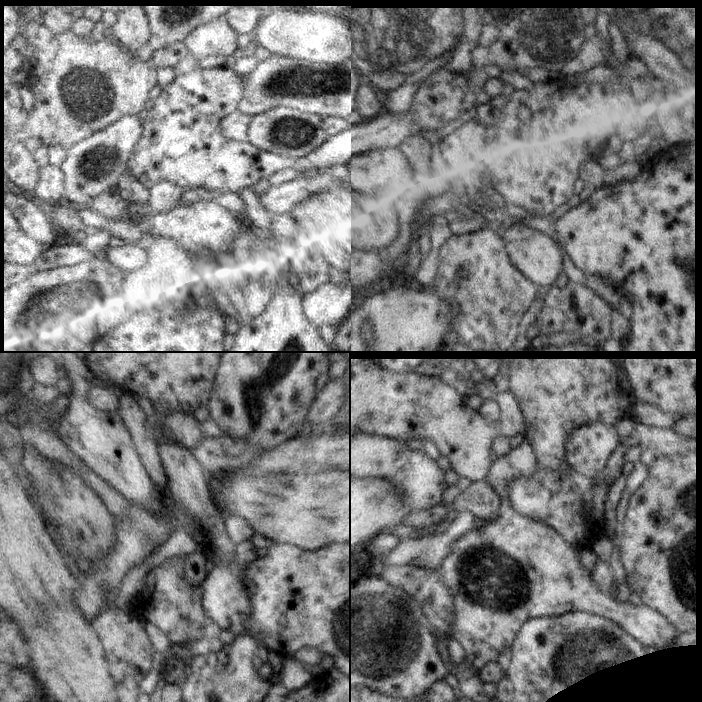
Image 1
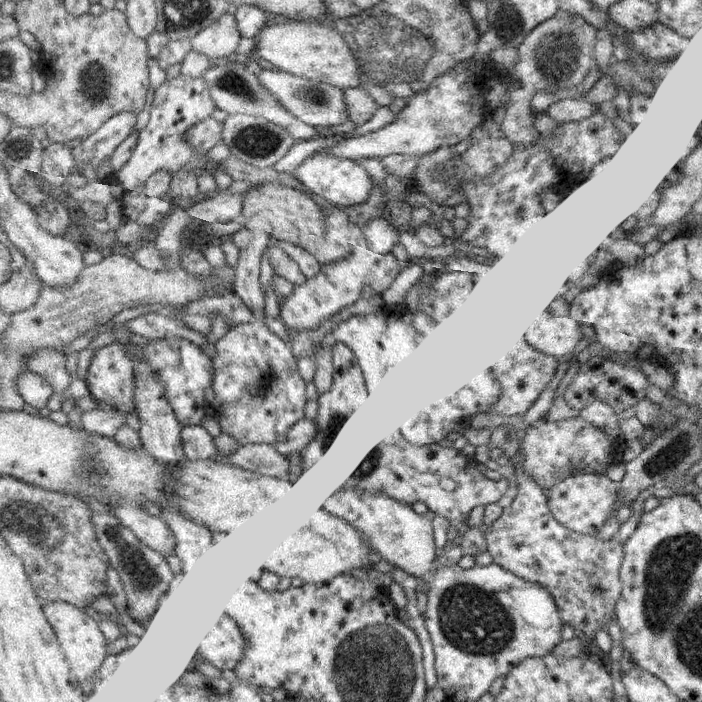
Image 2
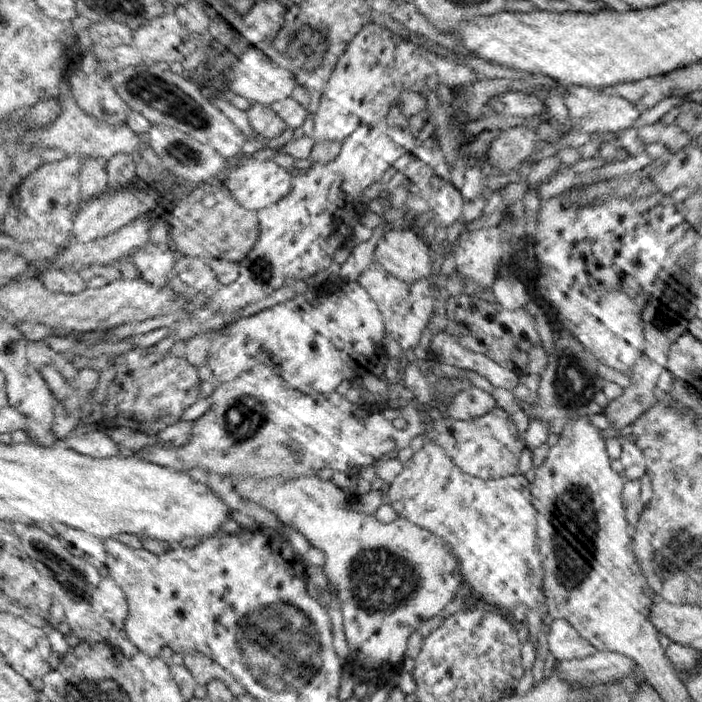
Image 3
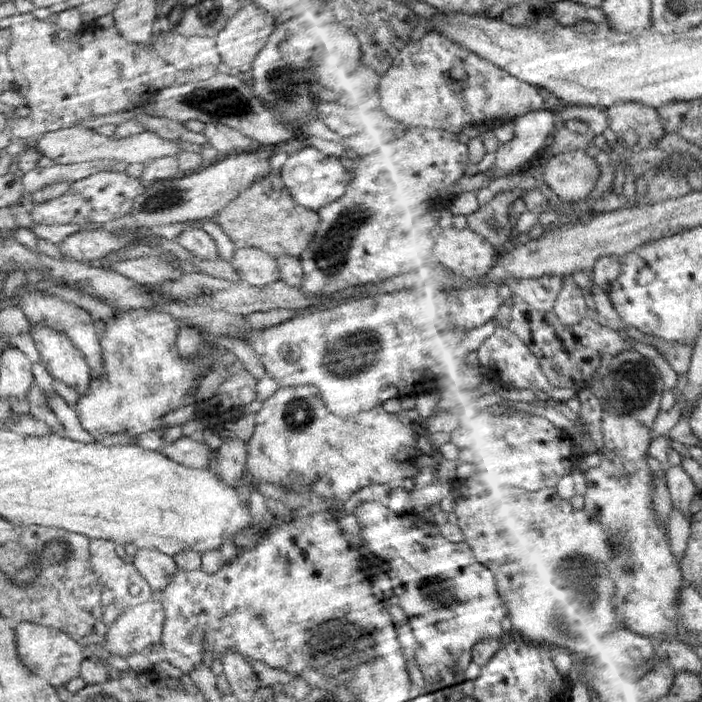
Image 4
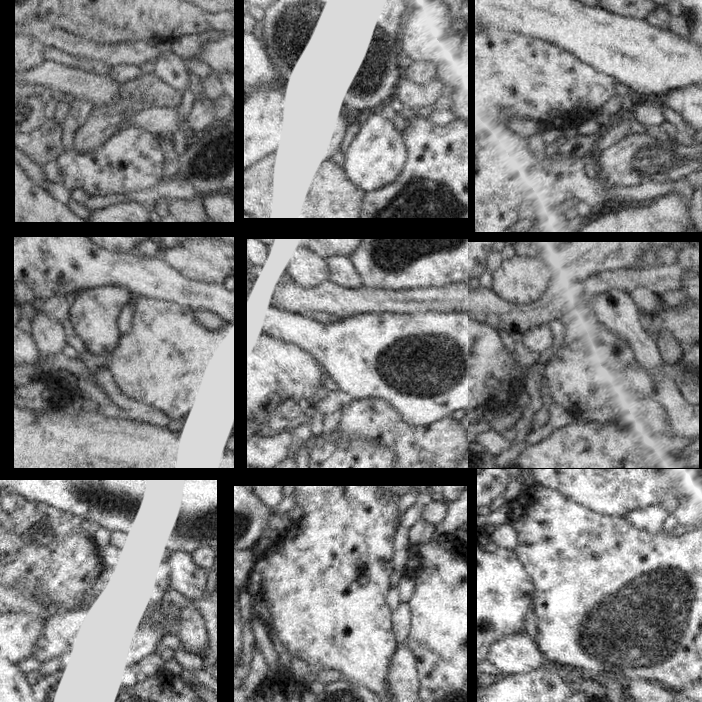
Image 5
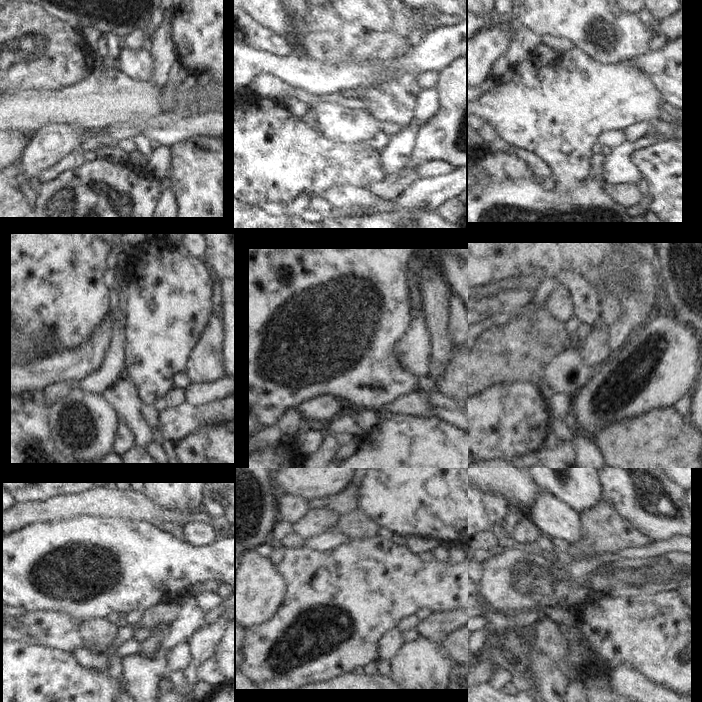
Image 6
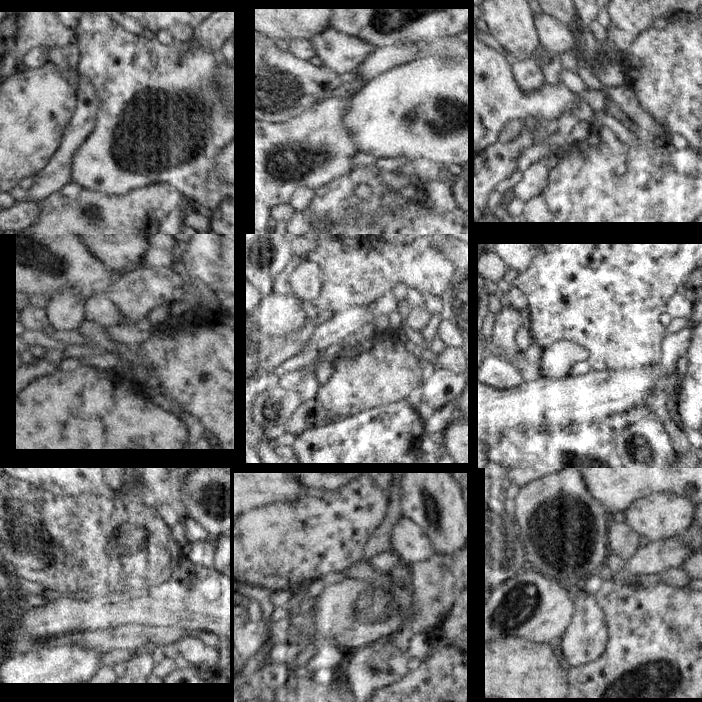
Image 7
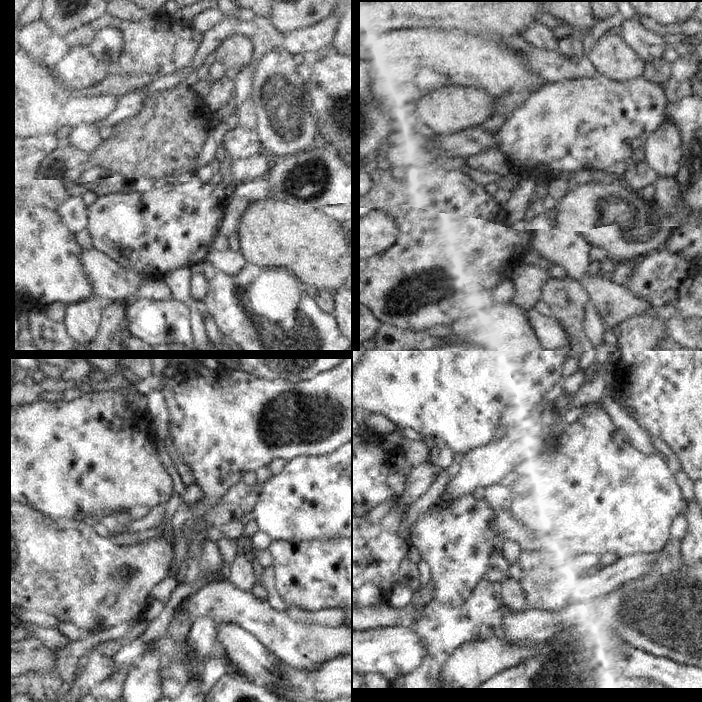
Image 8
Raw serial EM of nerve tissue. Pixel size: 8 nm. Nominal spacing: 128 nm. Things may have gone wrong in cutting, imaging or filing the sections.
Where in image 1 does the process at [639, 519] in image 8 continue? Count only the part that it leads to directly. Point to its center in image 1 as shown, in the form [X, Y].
[588, 450]

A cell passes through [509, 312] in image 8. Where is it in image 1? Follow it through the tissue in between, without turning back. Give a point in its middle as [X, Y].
[532, 253]

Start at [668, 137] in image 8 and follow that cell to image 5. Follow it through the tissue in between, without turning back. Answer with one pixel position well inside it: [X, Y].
[698, 107]

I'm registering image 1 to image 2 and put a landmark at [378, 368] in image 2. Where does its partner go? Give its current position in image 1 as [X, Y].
[406, 332]

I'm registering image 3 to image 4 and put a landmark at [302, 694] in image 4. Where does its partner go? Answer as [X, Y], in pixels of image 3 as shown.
[250, 690]

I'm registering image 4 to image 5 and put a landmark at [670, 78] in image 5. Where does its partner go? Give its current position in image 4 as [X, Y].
[599, 84]

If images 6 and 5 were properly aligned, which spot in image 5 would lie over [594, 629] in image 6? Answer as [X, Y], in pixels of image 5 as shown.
[692, 213]

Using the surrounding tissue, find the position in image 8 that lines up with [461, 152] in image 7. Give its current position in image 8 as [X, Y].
[435, 427]

